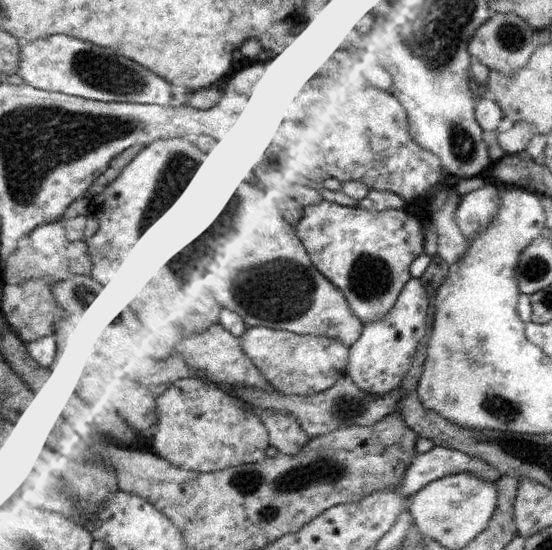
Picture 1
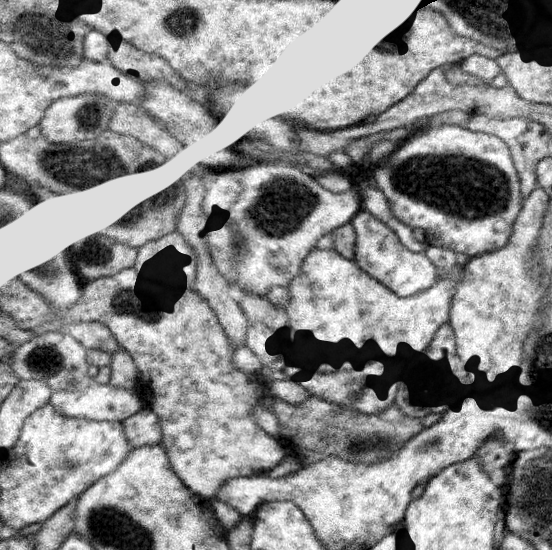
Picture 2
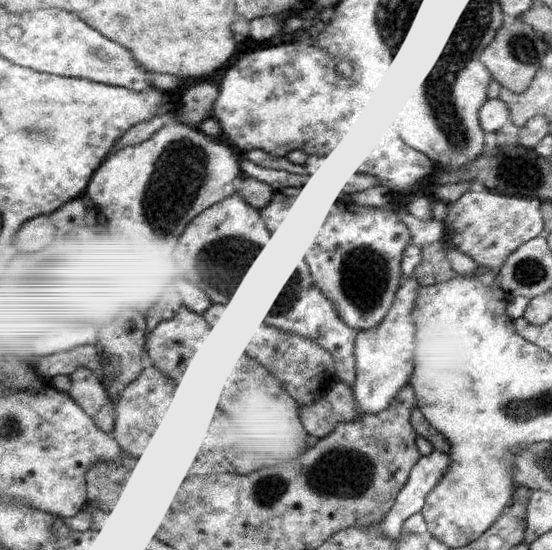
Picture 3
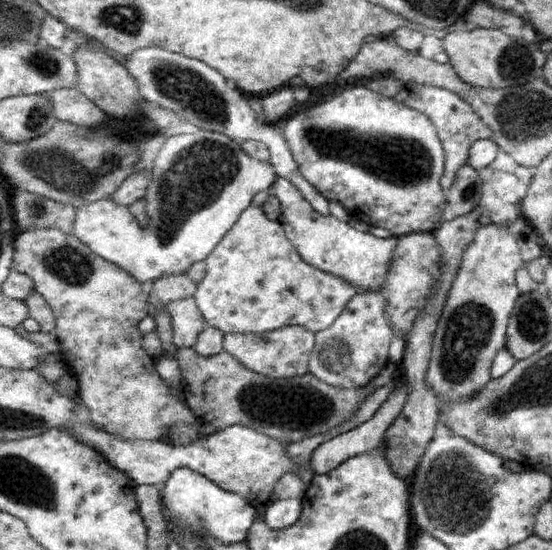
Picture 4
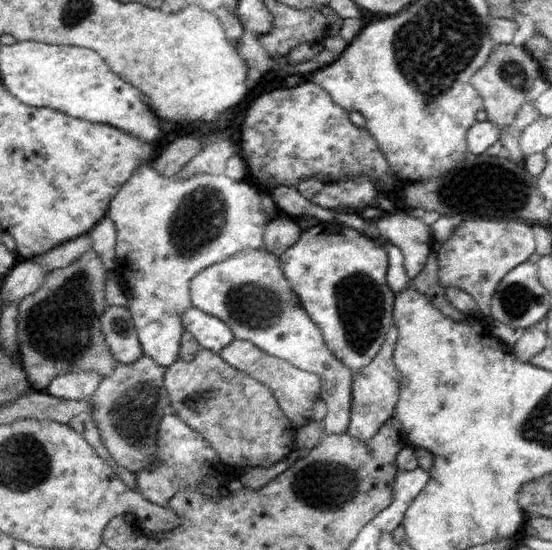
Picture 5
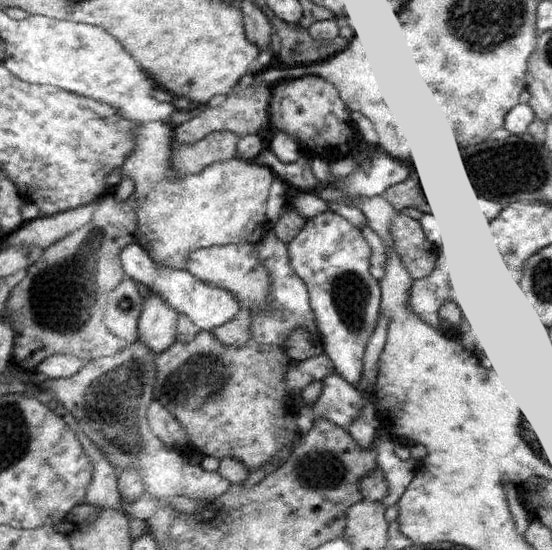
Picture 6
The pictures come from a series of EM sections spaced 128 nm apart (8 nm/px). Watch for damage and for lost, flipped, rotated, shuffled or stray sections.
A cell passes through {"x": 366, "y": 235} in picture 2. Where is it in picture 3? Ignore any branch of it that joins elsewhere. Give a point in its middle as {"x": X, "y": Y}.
{"x": 354, "y": 253}

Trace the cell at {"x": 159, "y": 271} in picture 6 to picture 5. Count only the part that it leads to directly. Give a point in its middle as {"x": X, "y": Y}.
{"x": 212, "y": 333}

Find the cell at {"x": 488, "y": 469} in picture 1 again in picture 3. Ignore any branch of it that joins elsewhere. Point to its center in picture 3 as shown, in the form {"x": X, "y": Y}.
{"x": 432, "y": 468}

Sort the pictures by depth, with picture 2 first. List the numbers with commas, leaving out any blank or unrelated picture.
2, 4, 1, 3, 5, 6

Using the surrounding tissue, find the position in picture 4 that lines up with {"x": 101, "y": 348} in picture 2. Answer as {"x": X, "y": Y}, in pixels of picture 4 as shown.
{"x": 26, "y": 302}

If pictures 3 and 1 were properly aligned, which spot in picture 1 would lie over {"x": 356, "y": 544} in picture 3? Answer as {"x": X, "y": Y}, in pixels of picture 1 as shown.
{"x": 338, "y": 534}

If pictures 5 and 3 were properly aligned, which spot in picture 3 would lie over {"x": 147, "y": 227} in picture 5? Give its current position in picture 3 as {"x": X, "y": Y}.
{"x": 126, "y": 190}

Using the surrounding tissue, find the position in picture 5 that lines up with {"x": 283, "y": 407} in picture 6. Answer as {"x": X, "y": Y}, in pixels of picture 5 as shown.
{"x": 291, "y": 422}

